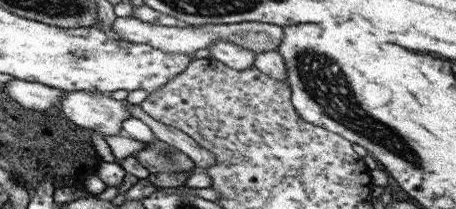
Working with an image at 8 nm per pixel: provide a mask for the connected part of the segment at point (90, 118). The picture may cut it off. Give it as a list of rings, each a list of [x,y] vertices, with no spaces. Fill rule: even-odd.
[[[64,91],[59,109],[72,123],[105,135],[123,135],[122,123],[132,117],[129,101],[113,99],[111,93]]]

